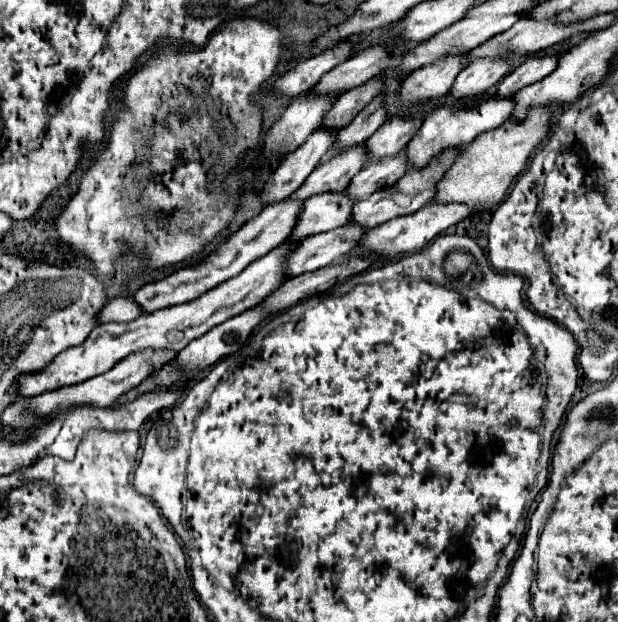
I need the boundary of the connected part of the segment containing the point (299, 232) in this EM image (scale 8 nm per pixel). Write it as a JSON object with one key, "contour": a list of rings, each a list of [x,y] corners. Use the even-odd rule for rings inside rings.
{"contour":[[[325,192],[311,196],[299,214],[299,224],[295,224],[295,232],[291,232],[289,242],[297,244],[307,236],[347,224],[353,204],[355,200],[347,198],[345,192]]]}

